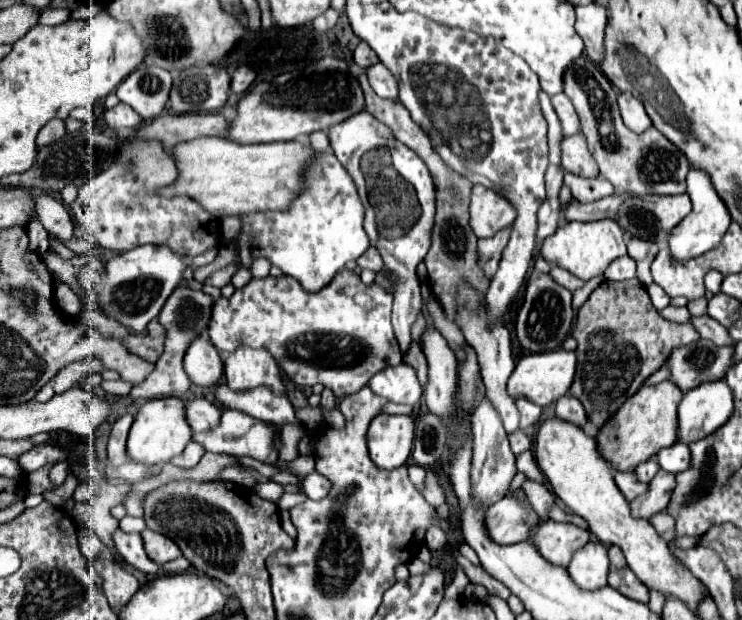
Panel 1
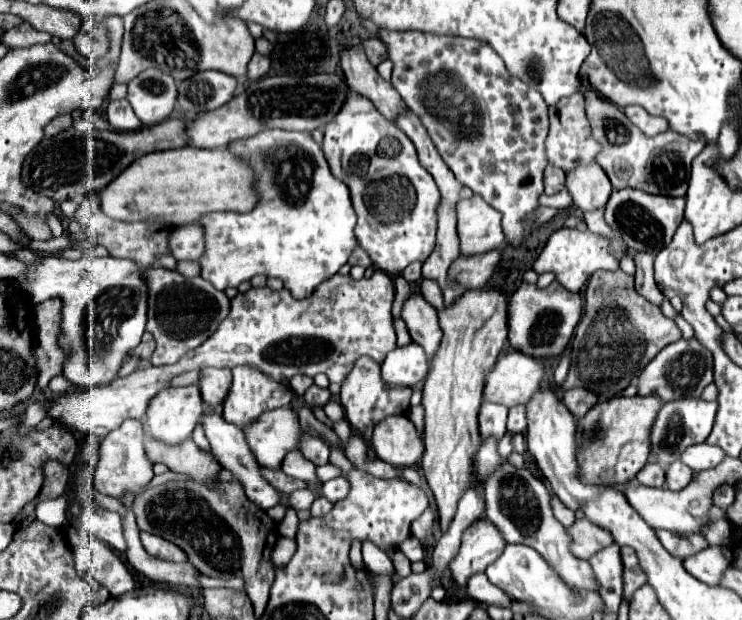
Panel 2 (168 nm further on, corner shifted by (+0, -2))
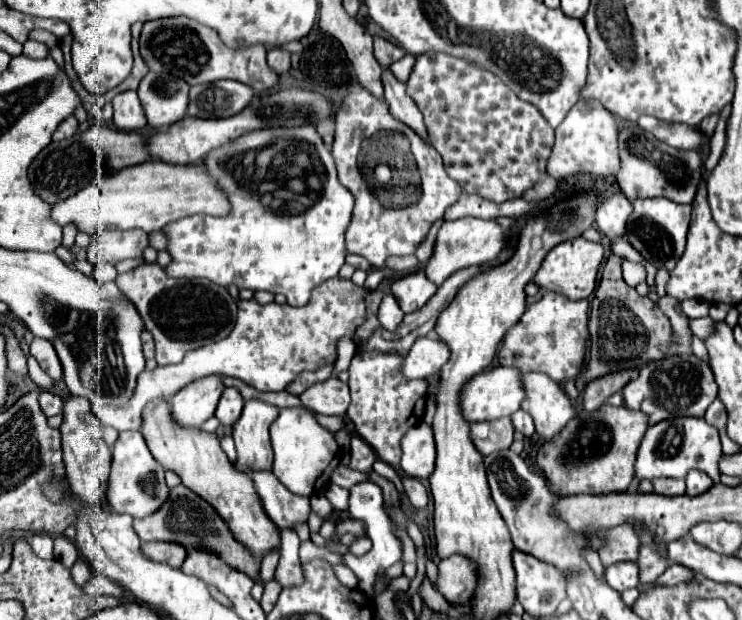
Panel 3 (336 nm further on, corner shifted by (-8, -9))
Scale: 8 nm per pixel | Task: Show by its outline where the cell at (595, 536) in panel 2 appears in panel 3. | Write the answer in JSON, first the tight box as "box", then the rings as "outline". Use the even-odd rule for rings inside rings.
{"box":[599,525,639,567],"outline":[[[629,525],[613,527],[605,533],[605,543],[599,547],[599,557],[605,567],[621,561],[635,561],[639,557],[639,537]]]}

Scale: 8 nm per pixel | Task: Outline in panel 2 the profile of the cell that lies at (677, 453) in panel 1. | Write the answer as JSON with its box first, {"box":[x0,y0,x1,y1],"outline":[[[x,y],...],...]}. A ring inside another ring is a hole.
{"box":[679,444,725,474],"outline":[[[695,444],[689,446],[681,456],[679,462],[683,462],[685,466],[689,466],[695,474],[707,468],[715,468],[721,460],[725,458],[723,450],[719,450],[717,446],[709,446],[709,444]]]}

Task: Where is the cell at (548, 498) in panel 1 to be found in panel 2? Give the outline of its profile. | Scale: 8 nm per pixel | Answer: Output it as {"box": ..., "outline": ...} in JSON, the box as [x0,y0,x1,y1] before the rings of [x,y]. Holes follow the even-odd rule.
{"box":[551,496,575,526],"outline":[[[557,496],[551,498],[551,510],[553,510],[555,518],[557,518],[563,526],[571,526],[571,524],[575,522],[575,512],[571,512],[569,508],[565,508]]]}

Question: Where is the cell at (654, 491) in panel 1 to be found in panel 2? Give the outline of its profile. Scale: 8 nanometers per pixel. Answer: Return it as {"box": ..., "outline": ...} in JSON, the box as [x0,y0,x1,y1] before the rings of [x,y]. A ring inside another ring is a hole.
{"box":[665,462,693,490],"outline":[[[673,462],[665,472],[665,486],[669,490],[681,490],[691,482],[691,478],[693,478],[693,470],[683,466],[681,462]]]}

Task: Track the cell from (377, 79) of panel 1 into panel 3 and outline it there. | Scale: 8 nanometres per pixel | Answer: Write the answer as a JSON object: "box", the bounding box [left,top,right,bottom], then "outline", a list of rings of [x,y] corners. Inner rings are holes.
{"box":[391,55,415,81],"outline":[[[405,55],[403,59],[399,59],[399,61],[395,61],[393,65],[391,65],[391,71],[395,73],[395,77],[399,79],[399,81],[407,81],[407,77],[409,77],[409,73],[411,73],[411,69],[413,69],[413,65],[415,65],[415,55]]]}

